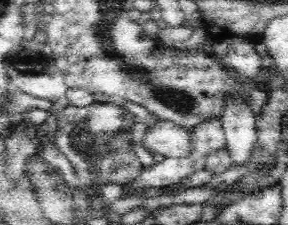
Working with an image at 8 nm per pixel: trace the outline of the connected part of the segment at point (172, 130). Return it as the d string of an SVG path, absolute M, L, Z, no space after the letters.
M160 120L146 131L142 146L151 154L182 158L191 151L191 131L172 121Z

